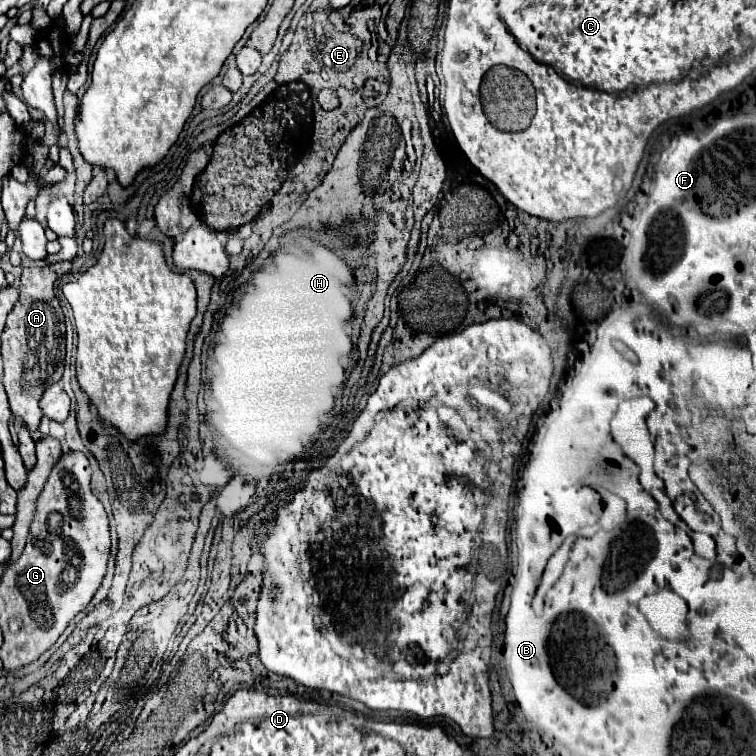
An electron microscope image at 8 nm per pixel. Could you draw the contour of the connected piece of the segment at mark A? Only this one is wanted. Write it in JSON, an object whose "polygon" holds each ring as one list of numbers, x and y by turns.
{"polygon":[[69,261,55,265,23,269,19,285,19,301,7,317,7,327,3,331,3,365,5,377,3,385,9,397,9,407,15,419,25,423,29,431,37,431,41,423,39,399,43,391,61,381,65,367,65,321,61,305,55,297,55,281,71,271]]}

